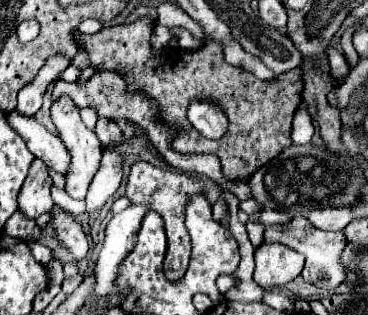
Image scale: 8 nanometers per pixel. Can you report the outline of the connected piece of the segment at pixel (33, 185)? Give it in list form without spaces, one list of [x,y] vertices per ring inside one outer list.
[[[35,159],[19,193],[19,211],[27,219],[37,219],[39,215],[49,213],[53,209],[55,203],[51,199],[49,187],[51,177],[47,173],[47,165],[41,159]]]

